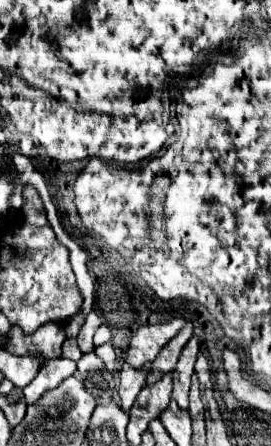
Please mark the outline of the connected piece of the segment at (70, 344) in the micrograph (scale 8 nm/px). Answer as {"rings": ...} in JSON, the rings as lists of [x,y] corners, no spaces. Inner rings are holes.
{"rings":[[[66,337],[66,341],[62,343],[62,357],[70,357],[74,361],[78,361],[82,357],[82,353],[80,353],[74,337]]]}

